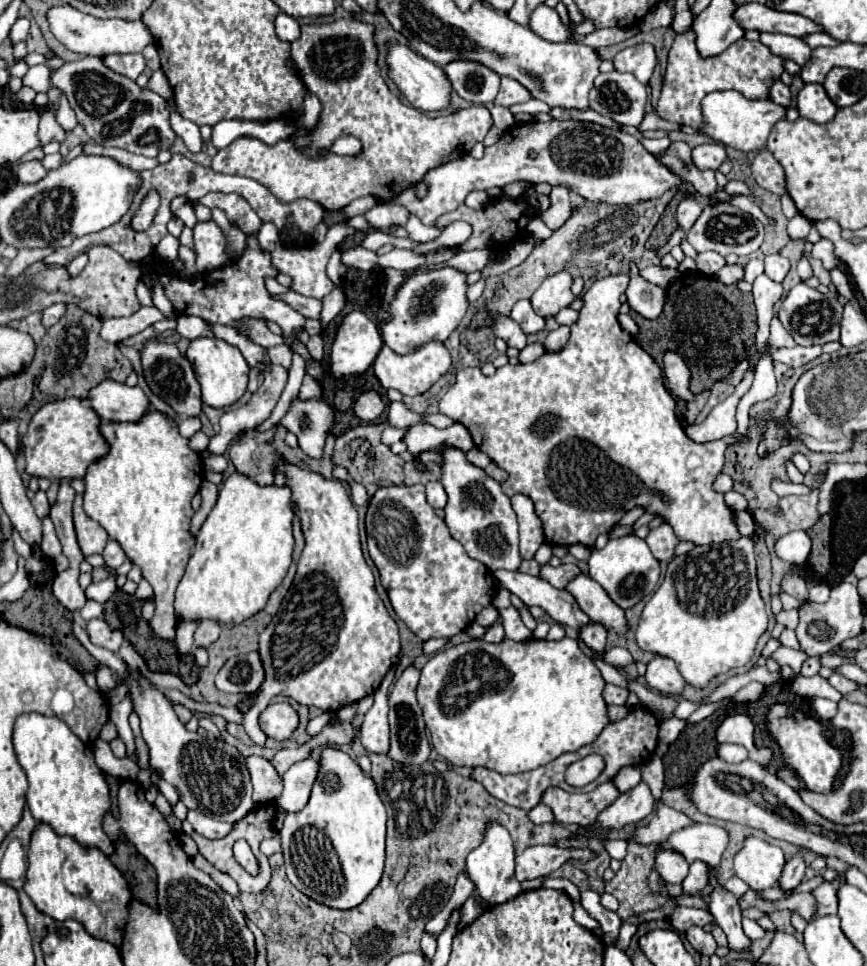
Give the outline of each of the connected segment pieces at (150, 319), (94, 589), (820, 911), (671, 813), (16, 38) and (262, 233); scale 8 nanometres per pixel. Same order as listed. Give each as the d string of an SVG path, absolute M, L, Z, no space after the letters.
M149 306L149 308L141 308L137 310L135 314L131 316L125 316L125 318L107 318L107 320L101 320L101 332L99 336L107 342L121 342L129 336L135 336L139 332L143 332L147 326L151 326L153 322L157 320L163 320L165 314L155 308L155 306Z
M109 578L109 580L103 580L103 582L99 582L99 584L91 584L87 590L85 590L85 596L89 598L89 600L95 600L95 602L105 602L105 600L109 600L109 596L115 592L117 588L115 588L115 580L113 578Z
M831 880L817 886L811 894L815 898L815 918L835 914L837 912L837 888L843 884L843 880Z
M659 796L655 800L657 800L657 814L653 816L653 820L649 824L639 826L633 834L633 838L641 844L661 842L661 840L665 840L665 836L669 836L669 832L675 832L677 828L685 828L685 824L691 824L691 820L683 812L677 812L677 810L661 804Z
M19 18L13 28L11 28L11 34L9 34L9 40L11 40L11 46L15 46L17 42L23 42L27 38L27 32L29 32L29 20L27 18Z
M265 222L257 234L262 249L273 251L279 244L279 233L272 222Z

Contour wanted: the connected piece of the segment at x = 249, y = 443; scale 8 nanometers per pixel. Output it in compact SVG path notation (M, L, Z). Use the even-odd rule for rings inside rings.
M273 430L245 432L237 442L229 448L229 458L239 474L249 476L253 482L267 486L273 484L273 468L277 464L277 452L269 444L273 438Z

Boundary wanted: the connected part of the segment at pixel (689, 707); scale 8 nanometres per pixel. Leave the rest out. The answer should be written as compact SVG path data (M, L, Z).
M679 700L679 704L677 704L677 708L675 708L675 718L687 718L691 712L695 712L697 710L697 704L693 704L693 702L689 702L689 700Z

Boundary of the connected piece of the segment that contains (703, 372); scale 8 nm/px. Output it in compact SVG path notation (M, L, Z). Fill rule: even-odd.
M681 274L667 286L667 300L663 312L655 320L645 320L637 312L629 316L639 324L641 332L637 334L637 344L649 352L657 364L665 352L679 354L691 370L689 390L699 394L711 390L711 386L727 378L733 368L747 356L751 344L755 344L757 318L751 292L739 292L737 286L721 284L715 276L705 274Z

